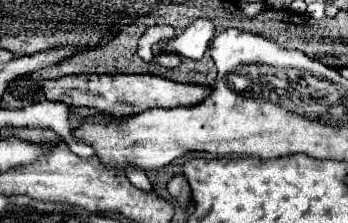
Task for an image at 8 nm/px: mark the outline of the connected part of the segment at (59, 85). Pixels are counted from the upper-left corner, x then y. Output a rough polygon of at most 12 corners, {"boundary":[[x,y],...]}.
{"boundary":[[67,75],[45,97],[105,115],[193,107],[211,87],[157,75]]}

